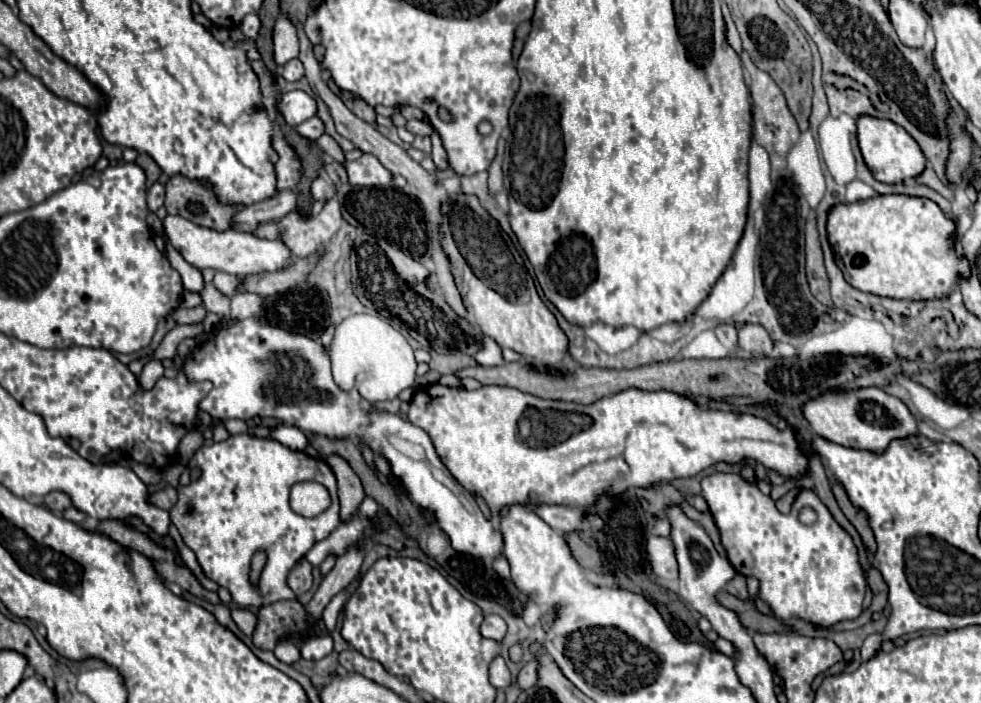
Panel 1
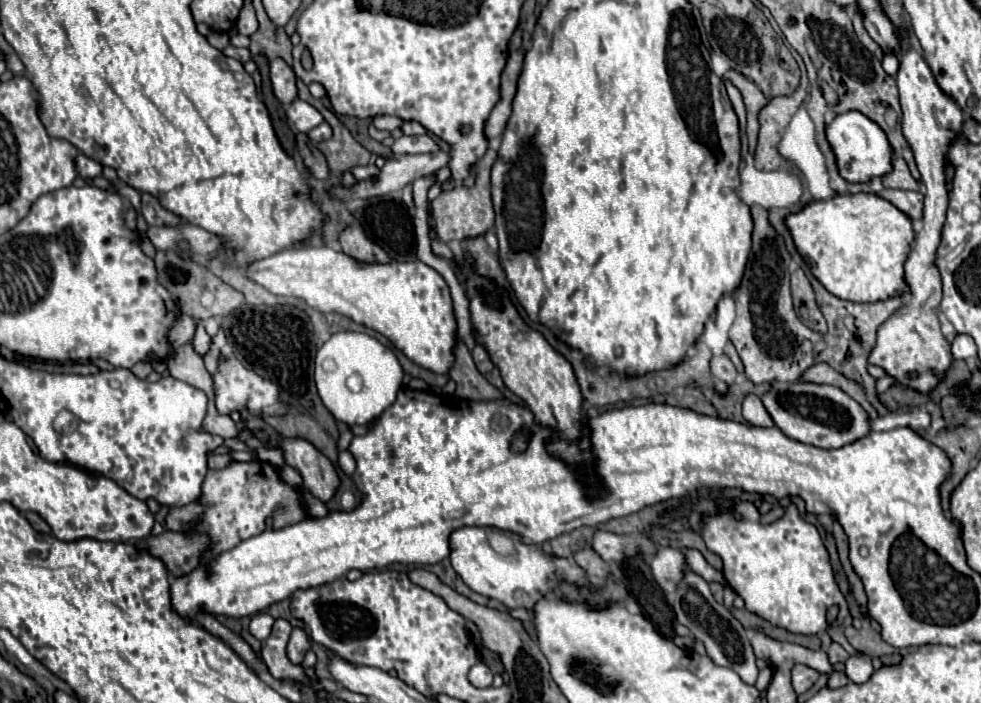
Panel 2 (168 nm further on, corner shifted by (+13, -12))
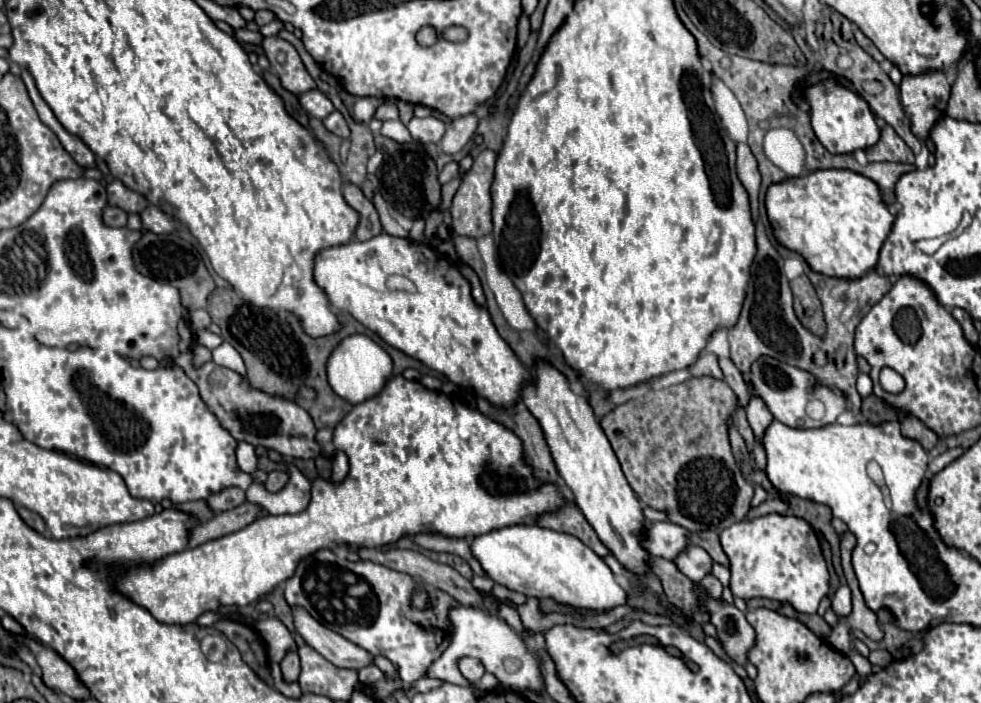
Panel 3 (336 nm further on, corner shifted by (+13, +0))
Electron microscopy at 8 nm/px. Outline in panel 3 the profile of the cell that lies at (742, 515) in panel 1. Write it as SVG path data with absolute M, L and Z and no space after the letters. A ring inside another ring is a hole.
M768 514L762 518L756 518L752 522L738 522L726 530L720 532L720 542L730 558L730 590L734 596L742 600L750 598L770 598L778 602L792 604L798 612L814 614L818 610L820 600L828 594L828 570L826 562L818 544L818 538L808 522L796 516L780 516L780 514Z

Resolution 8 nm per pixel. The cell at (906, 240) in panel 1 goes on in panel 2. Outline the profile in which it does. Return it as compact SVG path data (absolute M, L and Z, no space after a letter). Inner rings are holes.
M840 194L832 200L814 200L802 212L790 214L786 218L788 230L792 232L794 244L802 254L804 262L810 266L812 274L820 284L834 296L850 302L880 302L894 296L902 296L910 290L904 278L904 264L914 244L914 228L910 218L902 210L894 210L888 200L876 194Z

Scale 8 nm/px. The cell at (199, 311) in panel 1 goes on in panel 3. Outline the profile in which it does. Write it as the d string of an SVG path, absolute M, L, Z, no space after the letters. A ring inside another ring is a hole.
M190 352L180 354L180 358L176 358L176 364L198 386L200 398L206 402L206 408L218 418L220 426L228 430L234 440L276 450L286 458L310 458L308 446L314 444L316 428L310 414L294 400L288 400L284 396L272 396L262 390L254 390L242 374L218 366L214 362L206 362L200 368L196 368L192 366Z

